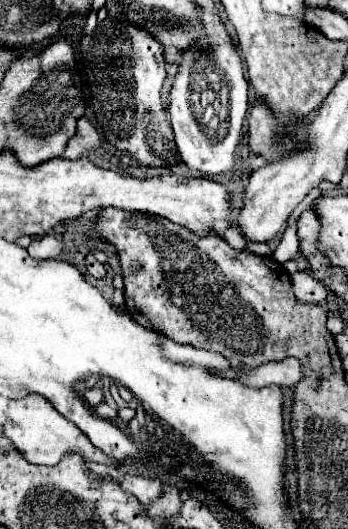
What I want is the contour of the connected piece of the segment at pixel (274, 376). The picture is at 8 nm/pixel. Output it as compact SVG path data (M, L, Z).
M286 358L282 362L266 362L258 368L246 370L242 374L242 382L254 388L264 388L270 384L294 388L302 380L302 376L302 362L298 362L298 358Z

